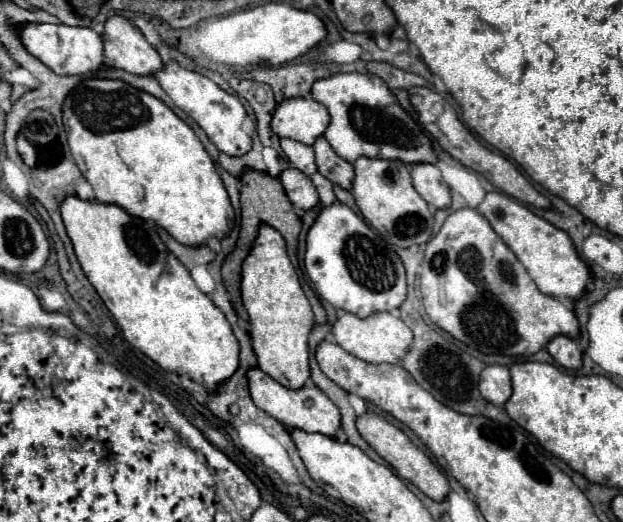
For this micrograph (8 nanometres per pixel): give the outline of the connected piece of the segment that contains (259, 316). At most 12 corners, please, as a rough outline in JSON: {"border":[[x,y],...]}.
{"border":[[261,224],[241,264],[259,368],[309,380],[315,324],[283,236]]}

